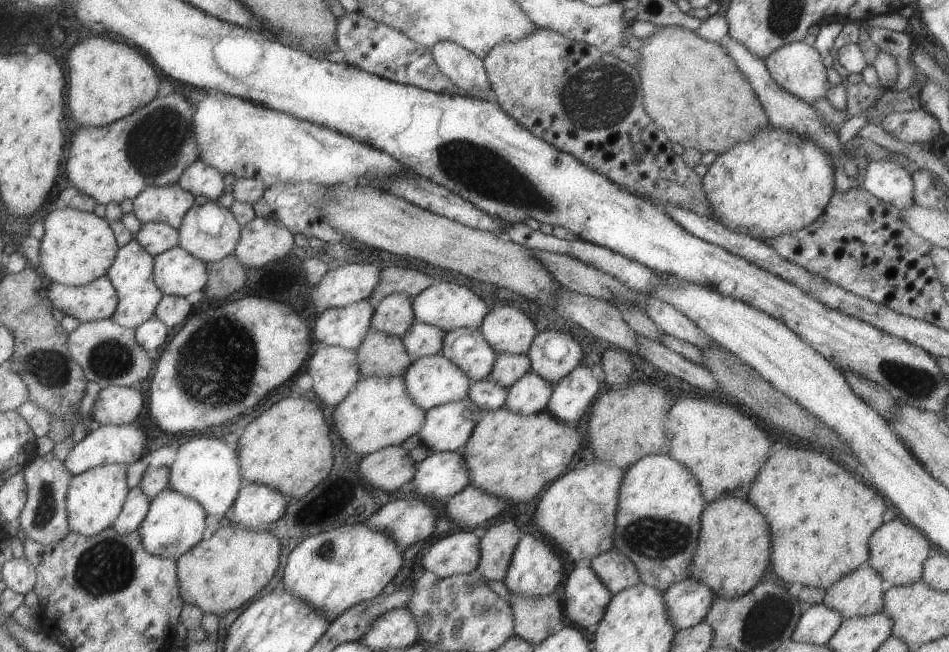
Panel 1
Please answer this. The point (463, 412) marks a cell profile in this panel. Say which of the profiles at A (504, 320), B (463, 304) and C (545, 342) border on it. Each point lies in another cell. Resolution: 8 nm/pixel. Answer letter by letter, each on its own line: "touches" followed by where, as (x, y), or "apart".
A: apart
B: apart
C: apart

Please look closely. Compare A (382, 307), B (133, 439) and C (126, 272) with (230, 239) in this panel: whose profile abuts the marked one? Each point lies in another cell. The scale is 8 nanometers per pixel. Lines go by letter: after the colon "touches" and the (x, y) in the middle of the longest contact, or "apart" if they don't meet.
A: apart
B: apart
C: apart

